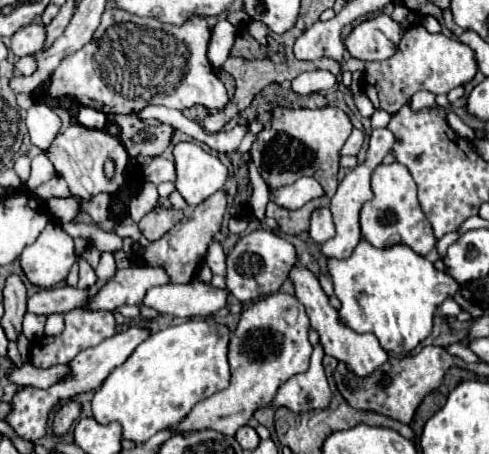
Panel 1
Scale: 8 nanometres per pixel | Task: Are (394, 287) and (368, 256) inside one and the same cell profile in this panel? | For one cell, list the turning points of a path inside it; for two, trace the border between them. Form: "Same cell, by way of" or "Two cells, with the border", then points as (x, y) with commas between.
Same cell, by way of (376, 273)

